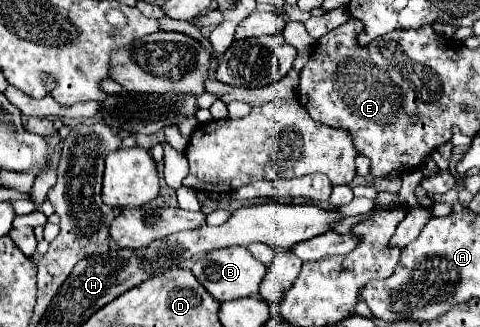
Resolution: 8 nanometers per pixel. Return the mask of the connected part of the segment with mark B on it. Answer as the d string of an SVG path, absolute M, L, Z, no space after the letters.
M230 246L224 250L212 250L212 252L196 258L194 266L192 266L192 274L208 290L208 294L212 294L212 298L216 298L218 302L224 302L224 300L236 300L236 298L256 294L260 288L260 282L266 276L266 266L262 262L258 262L248 252L248 248L244 248L244 246L232 248Z

